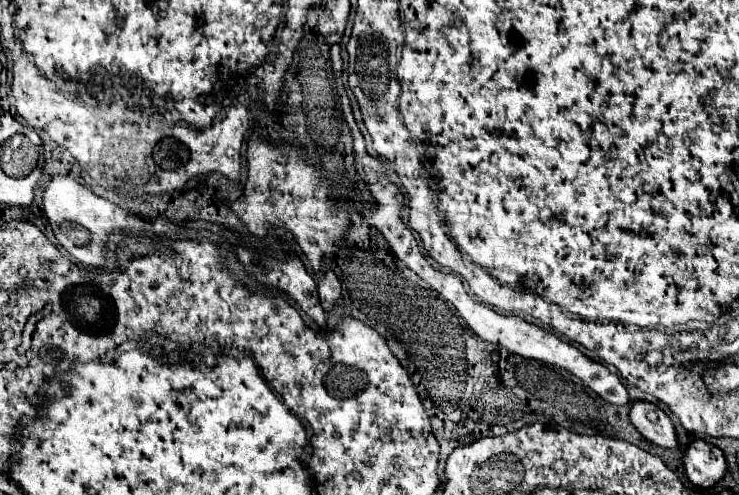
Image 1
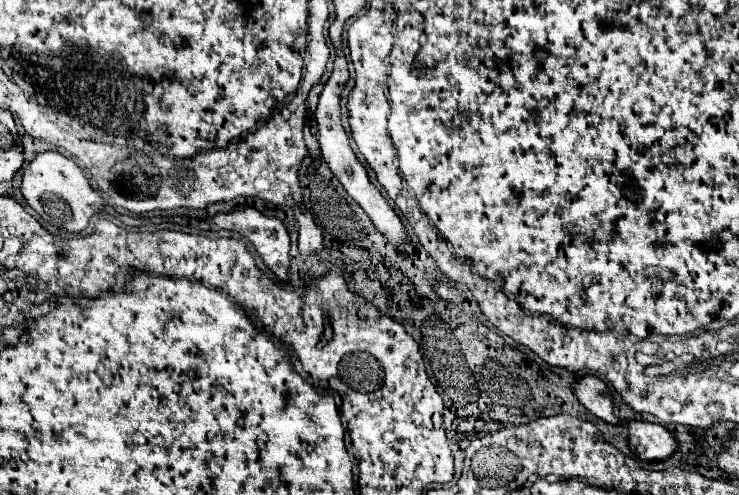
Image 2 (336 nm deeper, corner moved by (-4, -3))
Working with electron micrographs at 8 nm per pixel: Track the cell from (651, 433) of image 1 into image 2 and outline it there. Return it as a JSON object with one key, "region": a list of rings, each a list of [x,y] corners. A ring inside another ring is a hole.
{"region":[[[593,374],[581,376],[577,382],[573,382],[573,394],[599,420],[603,420],[607,424],[619,424],[619,418],[613,412],[611,394],[605,388],[601,378],[597,378]]]}

